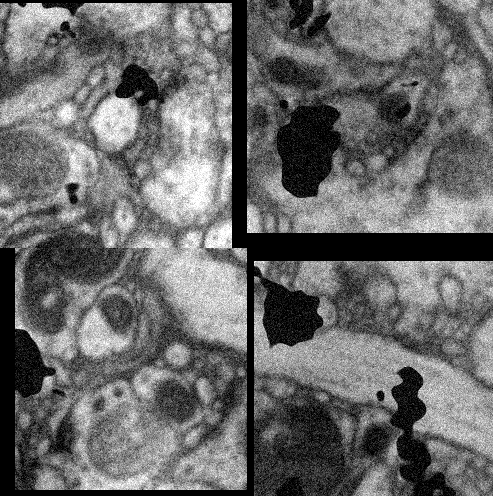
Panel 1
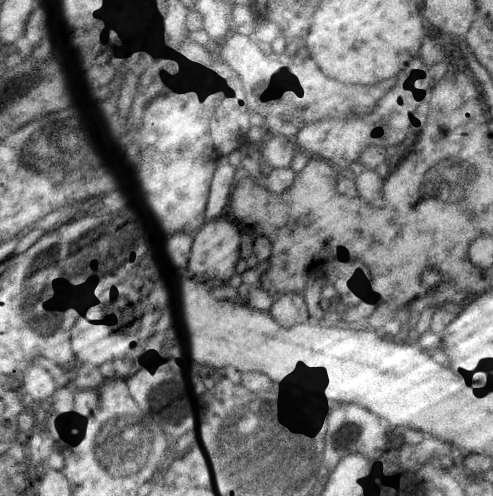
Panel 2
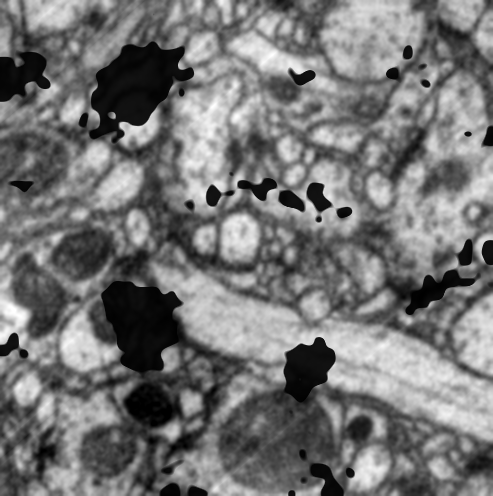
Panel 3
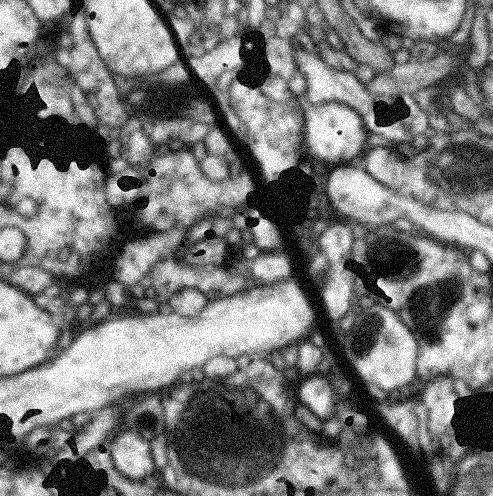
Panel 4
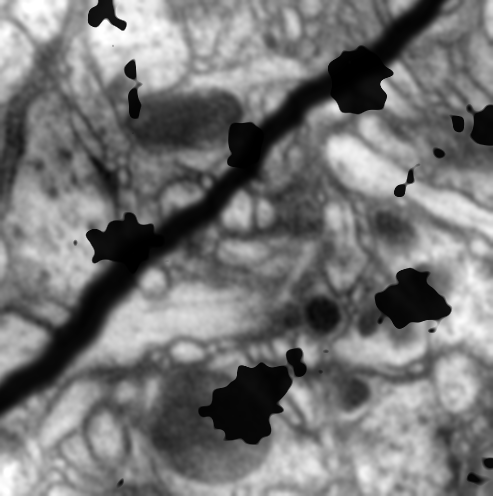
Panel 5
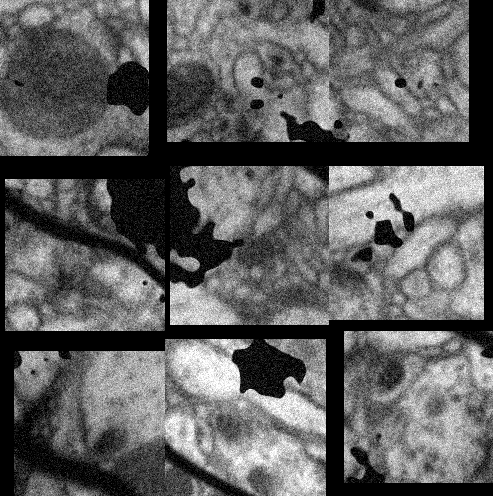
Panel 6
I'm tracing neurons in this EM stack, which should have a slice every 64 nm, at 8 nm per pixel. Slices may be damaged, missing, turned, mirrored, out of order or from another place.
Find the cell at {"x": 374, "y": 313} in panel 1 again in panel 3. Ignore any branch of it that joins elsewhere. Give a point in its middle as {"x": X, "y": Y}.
{"x": 368, "y": 271}

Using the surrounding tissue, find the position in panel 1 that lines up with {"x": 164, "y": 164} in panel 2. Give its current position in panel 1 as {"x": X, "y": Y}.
{"x": 178, "y": 157}

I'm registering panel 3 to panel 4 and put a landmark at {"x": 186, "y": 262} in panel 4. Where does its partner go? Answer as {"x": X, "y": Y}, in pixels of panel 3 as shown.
{"x": 316, "y": 268}

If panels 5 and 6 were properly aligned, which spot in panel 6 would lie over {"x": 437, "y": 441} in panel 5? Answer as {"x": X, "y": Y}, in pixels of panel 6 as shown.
{"x": 468, "y": 420}

